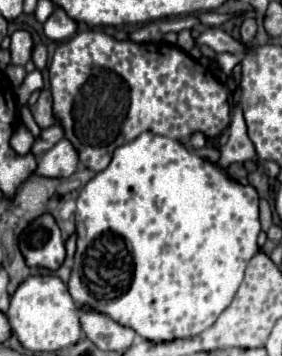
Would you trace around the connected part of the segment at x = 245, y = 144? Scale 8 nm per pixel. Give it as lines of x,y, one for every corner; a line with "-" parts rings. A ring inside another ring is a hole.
236,108
232,112
232,122
228,126
228,142
226,146
222,146
222,156
220,156
220,166
224,166
224,170
234,164
234,162
246,162
246,160
254,160
258,162
258,154
252,146
252,140
248,138
248,132
246,132
246,122
244,122
244,116
242,116
242,110

